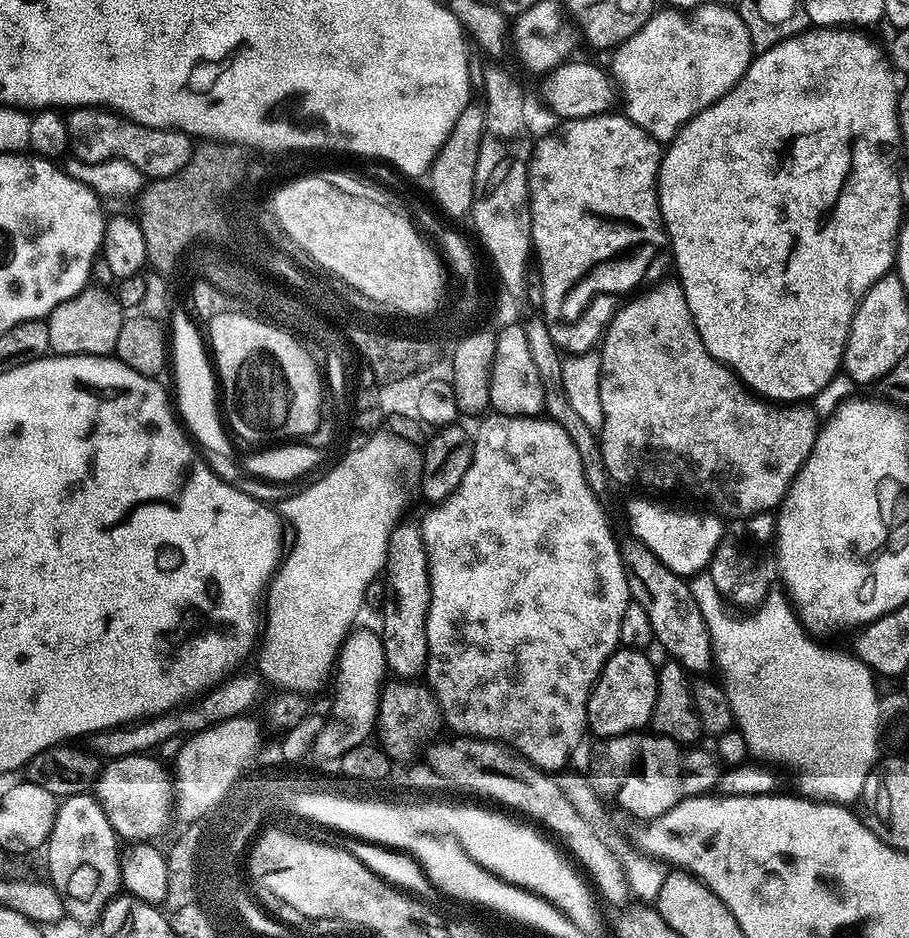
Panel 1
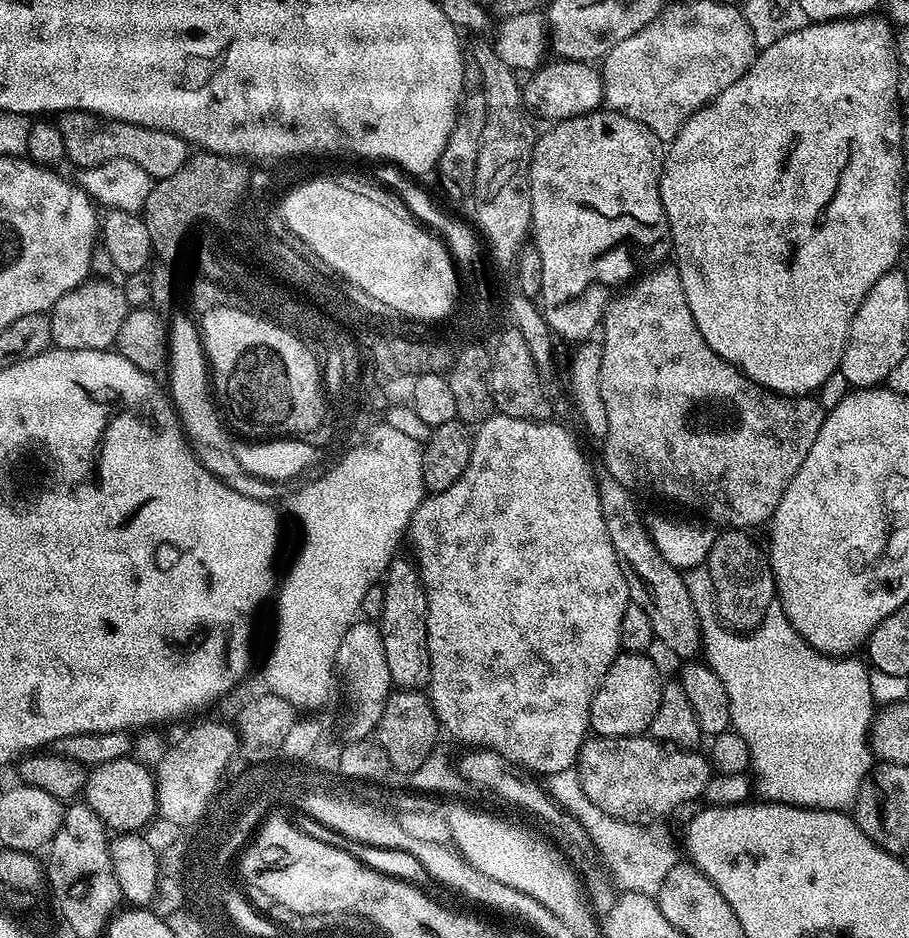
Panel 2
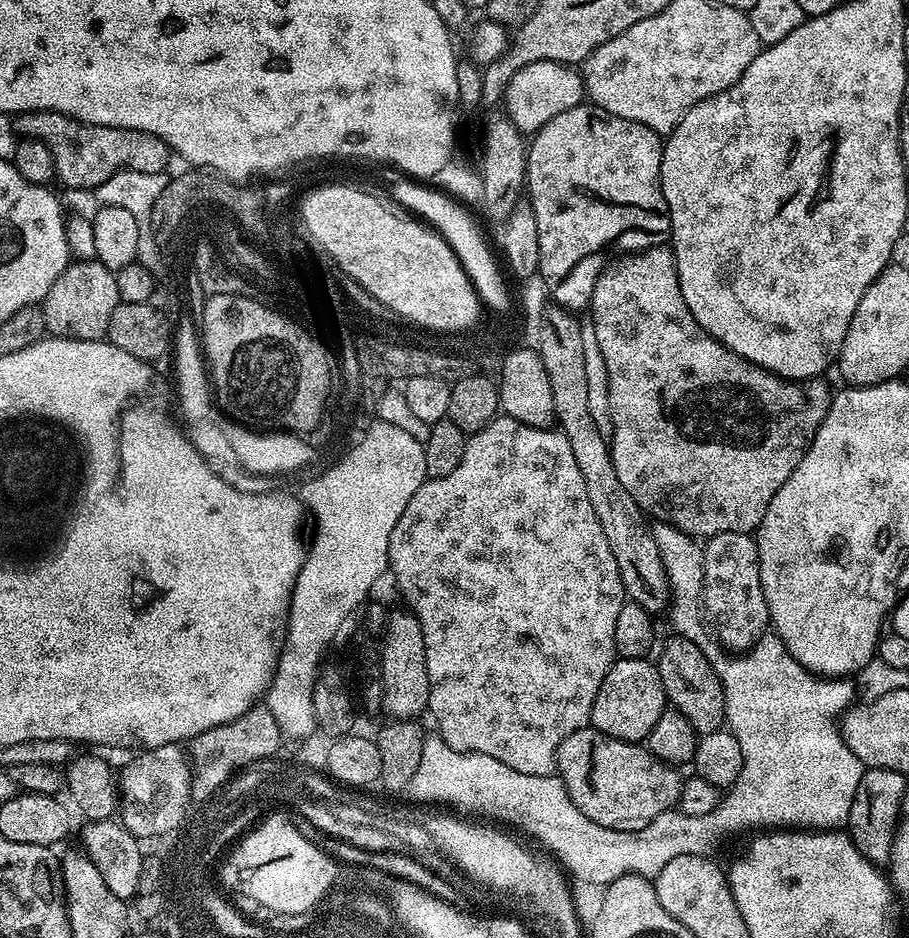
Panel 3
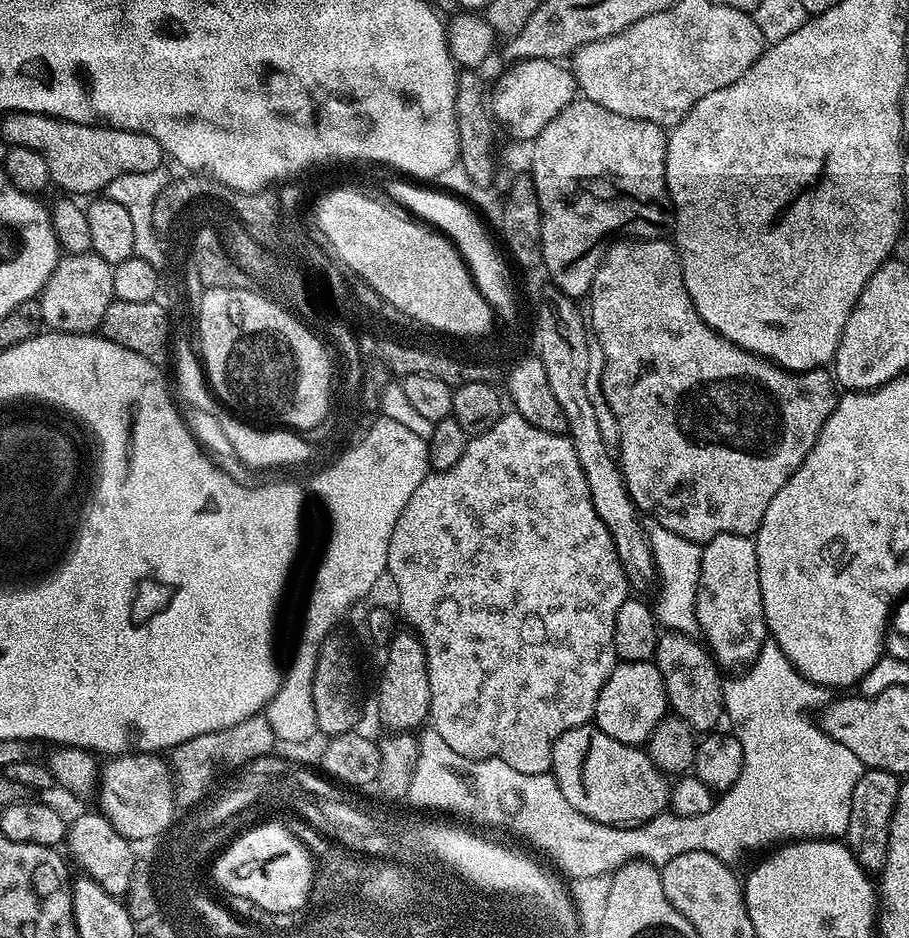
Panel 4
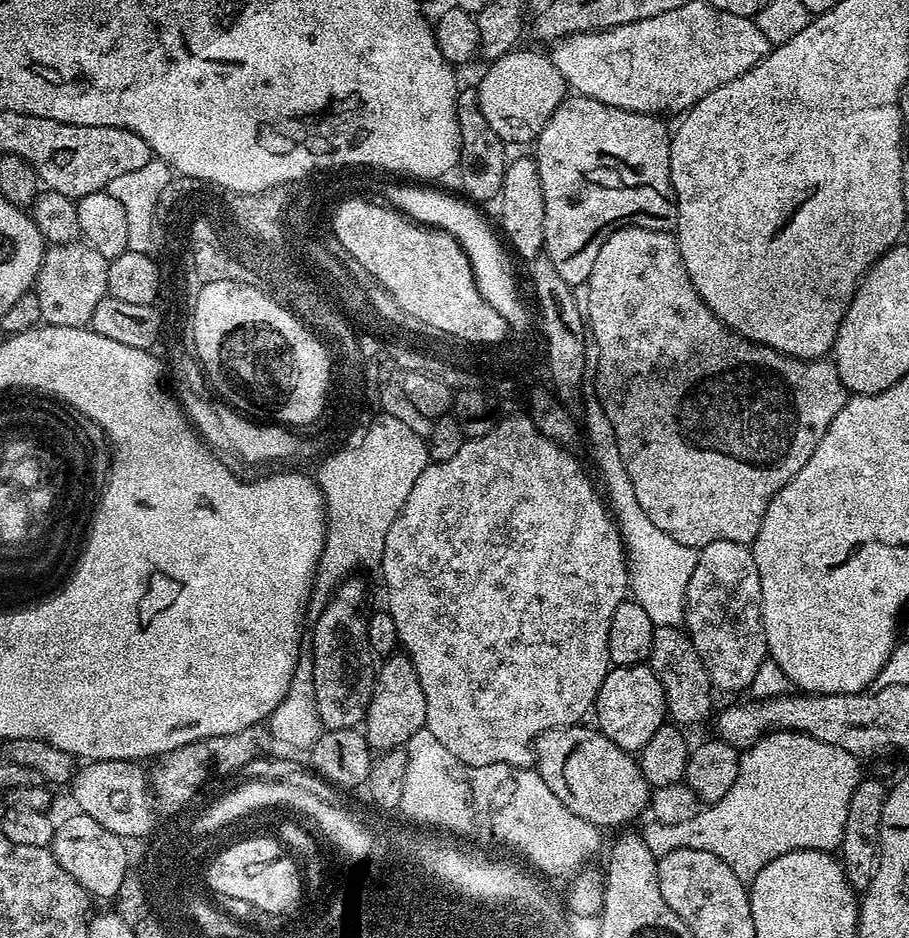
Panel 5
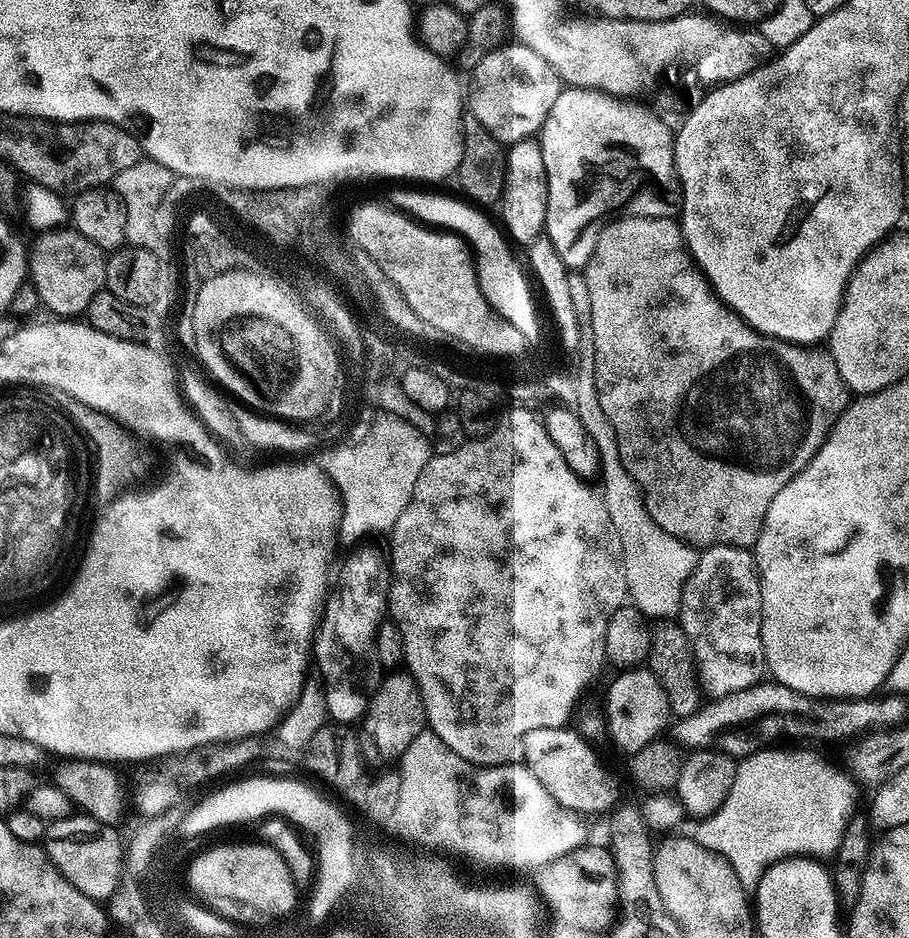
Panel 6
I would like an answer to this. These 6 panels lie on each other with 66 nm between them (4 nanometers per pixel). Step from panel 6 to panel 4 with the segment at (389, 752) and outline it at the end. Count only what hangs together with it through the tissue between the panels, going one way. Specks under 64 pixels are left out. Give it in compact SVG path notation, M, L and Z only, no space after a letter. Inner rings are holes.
M400 630L386 645L386 652L388 657L385 658L384 669L380 672L380 693L376 696L376 712L380 715L381 722L388 727L389 733L408 734L419 729L429 719L430 680L426 670L424 648L411 631Z

